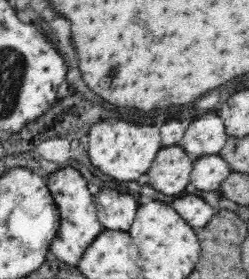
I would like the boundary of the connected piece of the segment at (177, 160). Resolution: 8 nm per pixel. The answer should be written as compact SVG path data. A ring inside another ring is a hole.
M179 144L160 148L148 174L148 183L164 195L185 191L191 183L193 161Z

